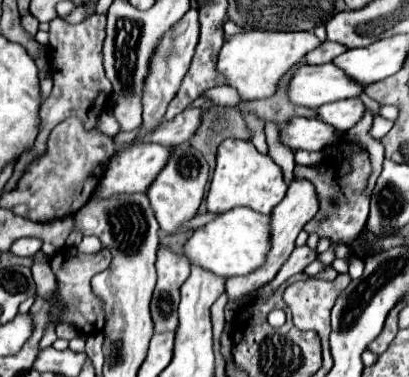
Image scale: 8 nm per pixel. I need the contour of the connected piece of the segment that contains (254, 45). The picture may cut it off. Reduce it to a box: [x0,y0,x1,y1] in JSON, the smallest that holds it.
[218,31,320,101]

